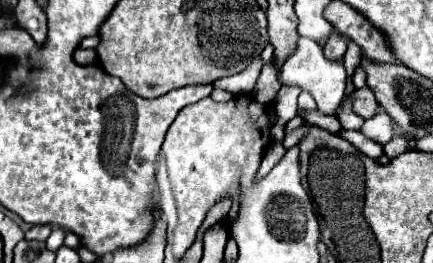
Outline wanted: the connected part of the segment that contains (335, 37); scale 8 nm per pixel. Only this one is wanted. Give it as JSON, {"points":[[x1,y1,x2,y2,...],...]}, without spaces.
{"points":[[332,32,324,46,324,56,328,60,342,60,344,52,346,52,346,40,338,32]]}

